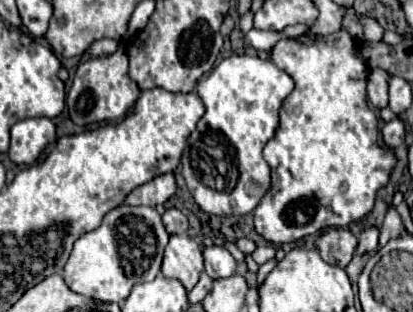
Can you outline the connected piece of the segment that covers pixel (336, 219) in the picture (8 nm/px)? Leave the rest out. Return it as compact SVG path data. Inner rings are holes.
M341 29L311 45L301 45L295 39L281 39L271 49L275 65L287 71L295 81L295 89L279 111L279 127L263 149L263 157L271 165L271 187L253 211L255 231L275 245L303 239L325 227L345 227L365 217L375 205L377 191L387 185L397 163L393 150L381 146L377 139L377 117L367 109L367 69L355 55L355 47L357 41Z

